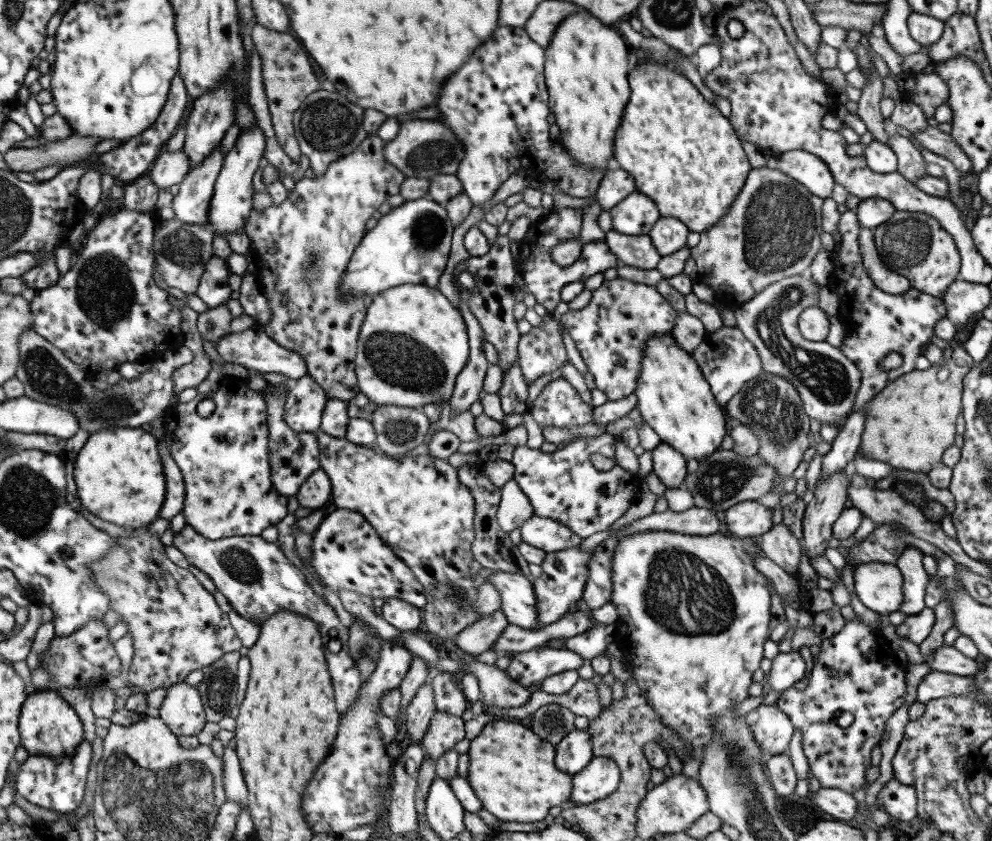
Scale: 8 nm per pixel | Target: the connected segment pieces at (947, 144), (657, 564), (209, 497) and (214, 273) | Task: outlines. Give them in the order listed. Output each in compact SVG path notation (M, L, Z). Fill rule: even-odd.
M927 126L924 130L912 133L924 148L950 160L963 174L972 172L972 161L953 141L950 133L944 133L938 127L932 126Z
M665 530L646 531L634 533L622 537L616 545L611 560L612 594L610 603L617 606L618 618L614 622L614 639L620 646L619 649L625 657L624 662L629 665L629 672L636 679L638 687L644 690L650 707L660 716L660 721L670 730L673 730L684 743L690 747L690 758L682 761L682 774L687 777L697 778L701 767L704 749L712 743L712 733L715 728L712 726L716 717L722 717L730 707L742 703L748 696L748 688L753 684L753 674L760 669L760 660L764 659L763 646L768 640L770 633L770 589L768 588L767 576L756 570L753 558L756 555L764 555L761 548L752 543L751 537L744 539L740 537L726 537L721 532L701 537L700 535L689 535Z
M222 377L222 386L219 386L218 392L198 393L196 397L189 402L176 402L176 404L172 405L167 411L165 431L167 432L167 438L169 439L169 450L171 451L172 458L174 459L174 462L176 462L176 465L183 476L183 481L185 482L186 496L183 508L185 522L192 526L198 534L202 534L204 535L204 538L209 538L212 540L228 538L231 536L260 536L265 528L272 526L272 524L276 525L288 514L288 509L286 509L287 498L284 495L281 495L273 487L271 480L271 467L268 454L269 430L267 427L267 408L265 396L263 395L263 390L256 391L250 389L250 387L248 387L247 378L244 380L236 380L236 378L234 378L234 384L230 384L230 382L223 380ZM206 398L210 398L210 400L215 402L215 409L210 416L202 417L198 415L196 406L198 406L202 400L206 400Z
M214 251L210 262L206 264L206 271L201 276L195 295L201 298L209 309L226 303L232 292L228 285L230 275L226 260Z

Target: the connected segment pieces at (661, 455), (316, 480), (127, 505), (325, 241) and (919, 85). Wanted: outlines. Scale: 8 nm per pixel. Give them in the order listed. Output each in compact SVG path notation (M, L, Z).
M661 442L652 451L654 474L667 488L679 488L686 479L688 470L687 459L679 450Z
M316 470L295 494L300 507L317 509L332 499L332 485L328 474Z
M115 426L98 430L87 440L74 462L74 482L88 511L126 529L140 528L159 518L166 498L166 481L157 438L141 427Z
M372 134L368 136L364 142L357 148L354 154L344 155L331 162L328 165L328 168L321 174L317 175L312 167L309 167L303 174L302 178L295 182L294 192L288 194L288 198L284 200L284 203L278 206L270 206L262 212L252 209L250 212L250 218L246 222L246 235L251 241L252 248L255 248L255 253L258 255L258 259L264 260L264 266L258 270L258 273L255 273L256 277L260 281L260 287L262 288L263 295L268 301L271 317L270 322L268 322L267 330L265 334L280 346L295 350L299 352L306 361L307 372L308 374L324 389L324 392L327 394L327 397L337 398L338 400L349 401L351 398L354 398L359 392L357 385L357 376L355 373L355 358L357 355L357 341L359 338L359 333L367 313L367 305L369 303L369 297L354 297L353 299L343 299L341 297L341 280L344 271L350 263L350 258L356 247L360 245L360 241L364 238L365 225L366 222L373 218L372 214L378 211L378 207L384 202L388 201L391 196L394 196L400 193L400 188L402 183L405 181L407 176L401 171L398 170L394 165L391 165L387 161L387 158L384 156L384 147L385 143L377 134Z
M923 72L913 75L915 89L911 90L910 99L917 104L926 117L933 117L936 108L945 104L949 97L949 88L936 73Z

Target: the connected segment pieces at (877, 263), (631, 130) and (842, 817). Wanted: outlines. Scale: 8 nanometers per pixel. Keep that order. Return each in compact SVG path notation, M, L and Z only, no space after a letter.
M862 228L858 234L860 255L863 259L864 269L873 283L880 287L886 294L898 296L911 290L908 278L892 273L880 260L877 254L876 243L874 243L873 230Z
M636 60L632 64L634 70L629 74L632 96L614 137L614 166L636 178L636 188L656 204L661 217L676 218L691 232L704 233L730 211L752 169L742 142L729 119L684 74L662 62Z
M820 787L812 799L816 806L826 814L834 817L834 820L853 823L860 803L854 799L851 793L838 788Z

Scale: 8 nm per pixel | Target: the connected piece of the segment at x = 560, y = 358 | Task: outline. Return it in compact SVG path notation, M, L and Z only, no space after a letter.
M548 313L543 316L542 326L532 328L519 339L517 361L528 386L540 376L560 370L569 360L560 321Z

